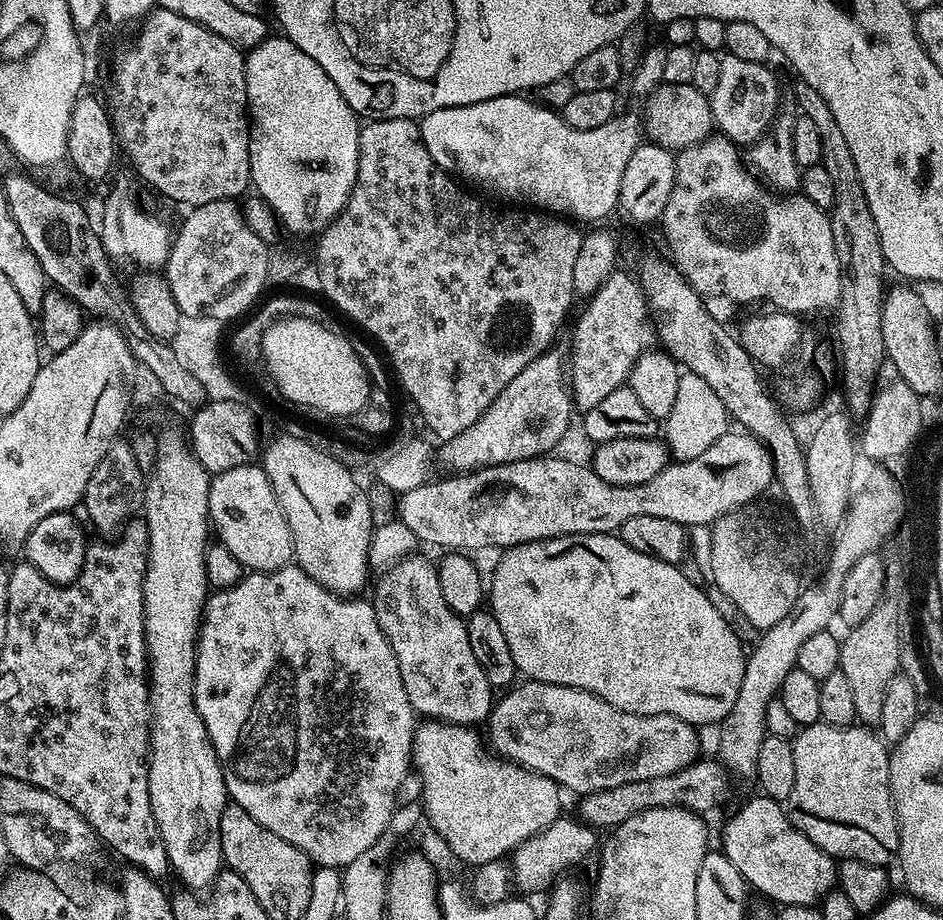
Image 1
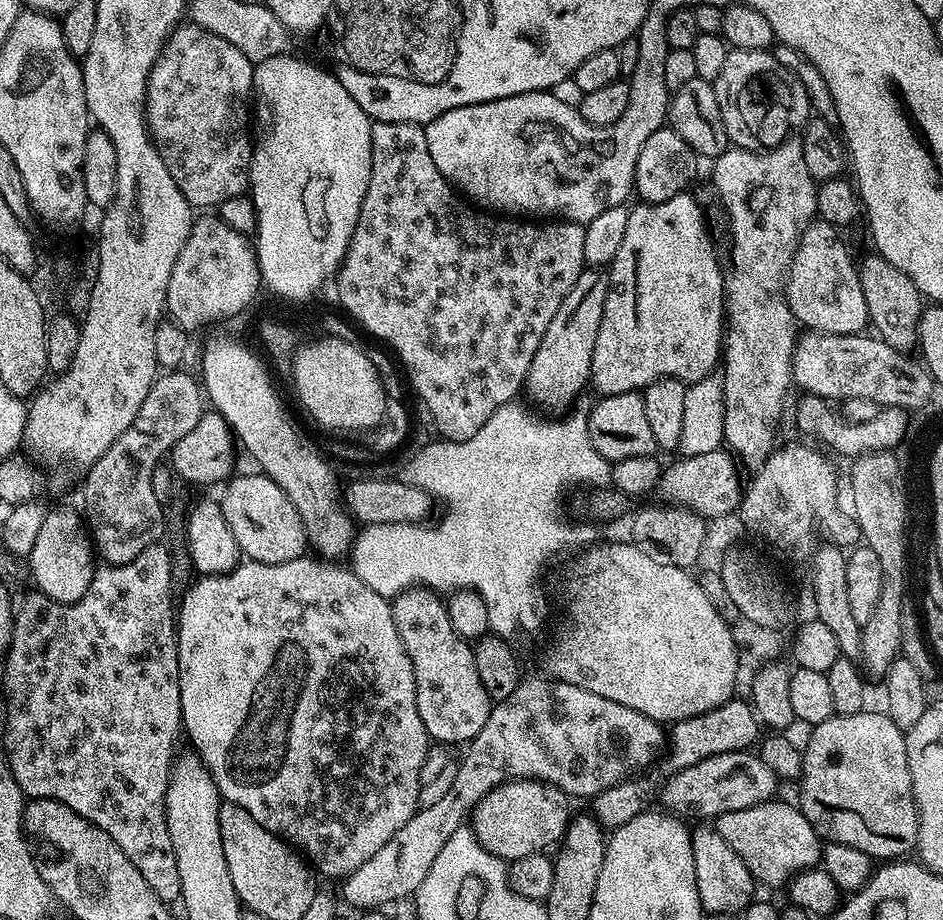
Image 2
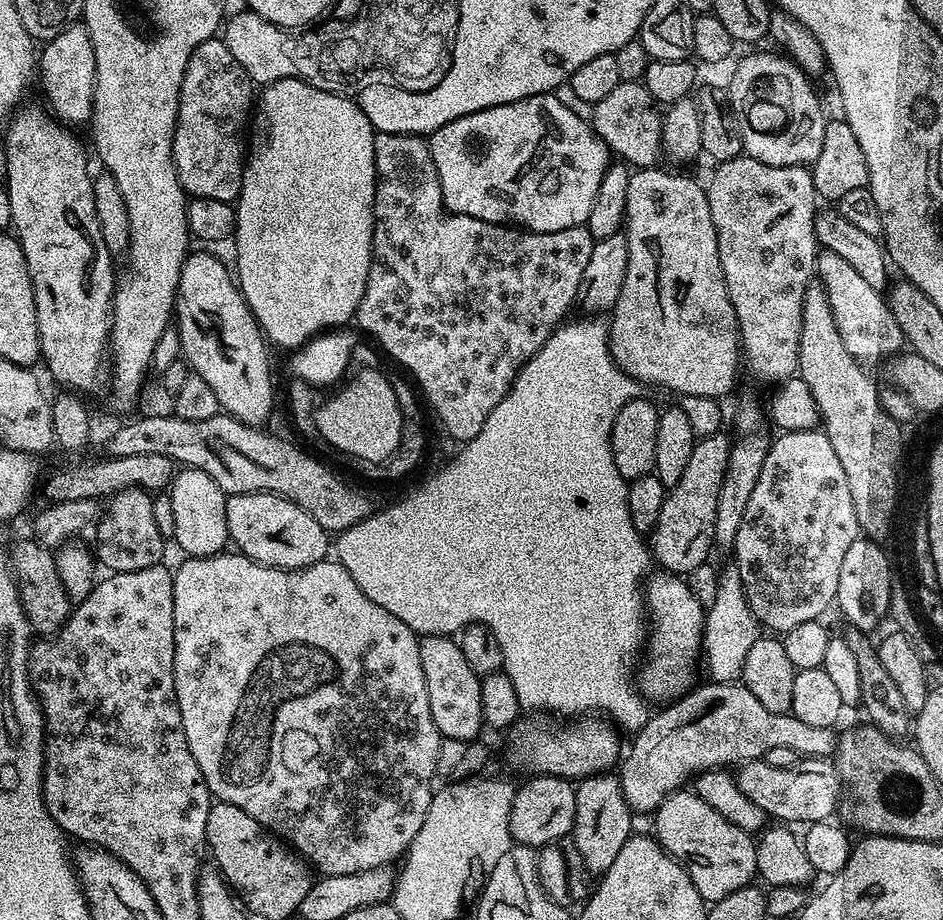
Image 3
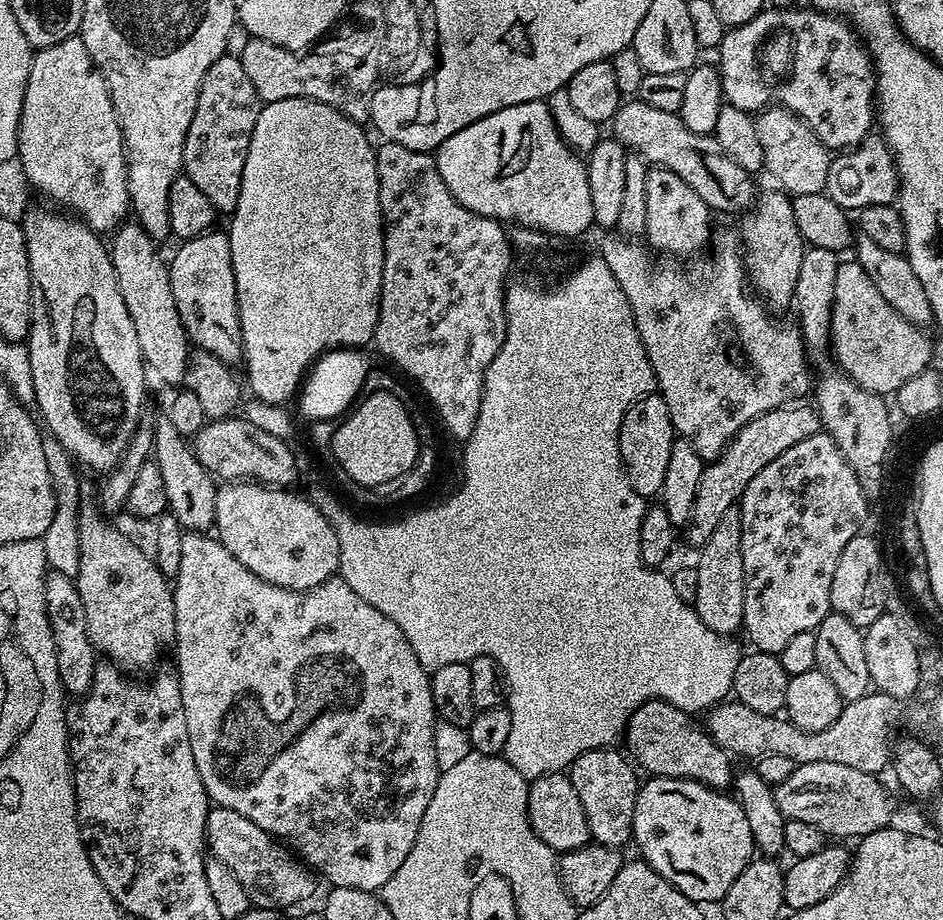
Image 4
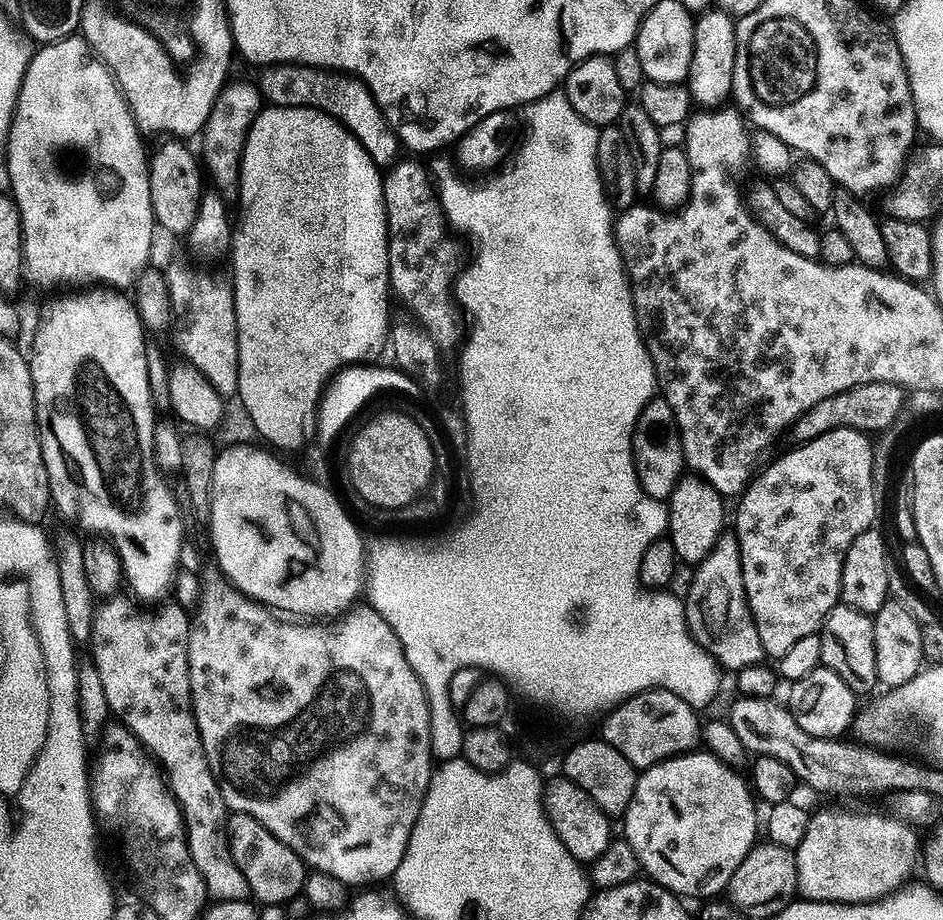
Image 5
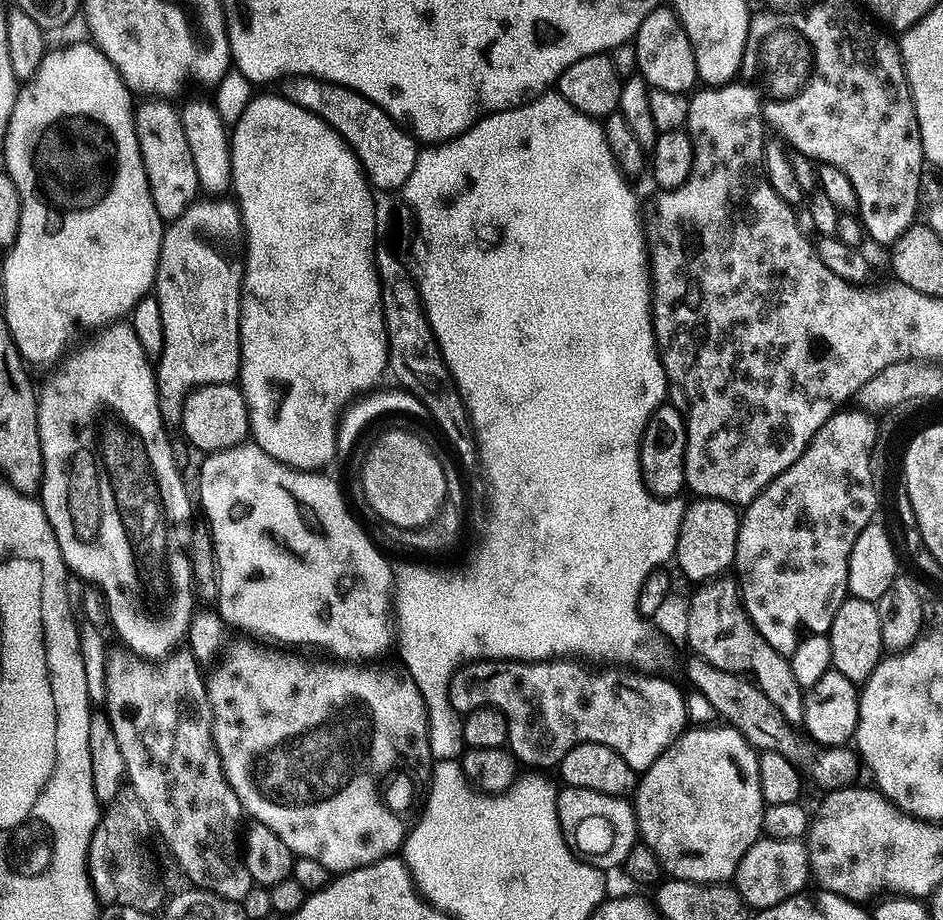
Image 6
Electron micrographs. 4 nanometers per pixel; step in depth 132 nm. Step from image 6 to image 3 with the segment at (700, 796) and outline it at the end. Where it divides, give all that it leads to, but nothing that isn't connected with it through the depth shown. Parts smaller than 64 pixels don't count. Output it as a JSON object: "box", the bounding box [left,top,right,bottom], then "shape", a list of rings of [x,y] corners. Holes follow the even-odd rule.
{"box":[654,790,757,902],"shape":[[[681,790],[667,796],[654,813],[656,819],[656,832],[654,839],[669,856],[678,864],[684,865],[688,872],[690,882],[698,890],[698,894],[705,902],[715,902],[726,898],[726,894],[734,894],[734,890],[742,890],[749,887],[757,879],[755,866],[756,840],[747,832],[743,832],[734,822],[726,822],[714,806],[702,802],[702,798],[697,796],[695,791]]]}

